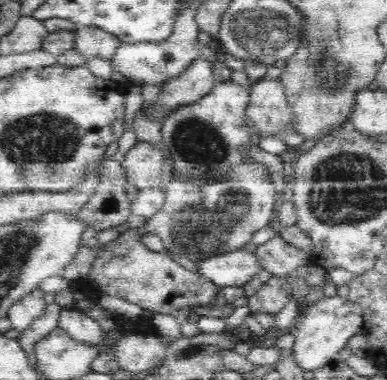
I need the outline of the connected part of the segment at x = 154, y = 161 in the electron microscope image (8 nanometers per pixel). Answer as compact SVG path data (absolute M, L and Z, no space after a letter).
M137 140L126 152L122 165L125 167L128 182L143 189L152 186L148 180L160 180L164 163L164 153L158 146Z

